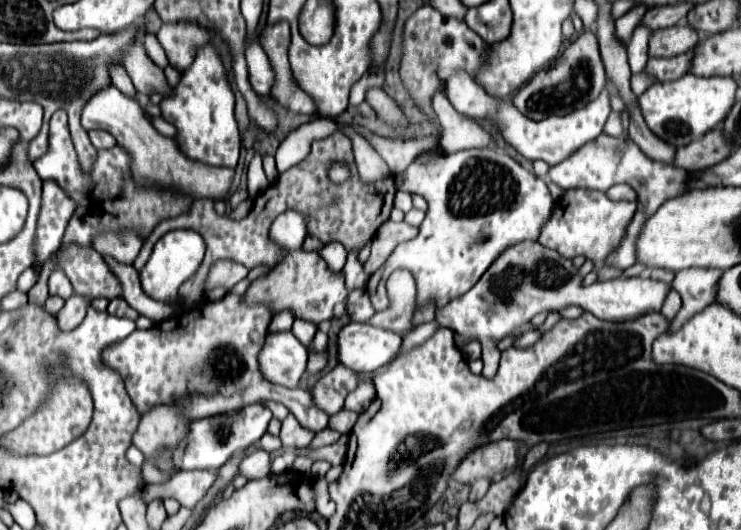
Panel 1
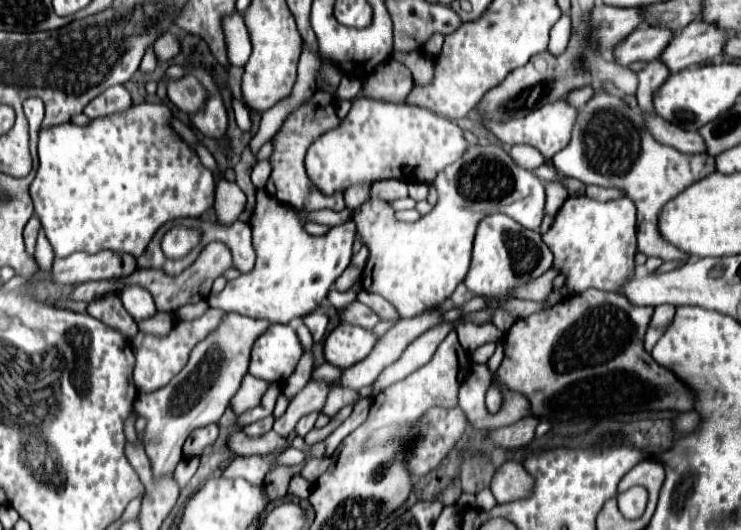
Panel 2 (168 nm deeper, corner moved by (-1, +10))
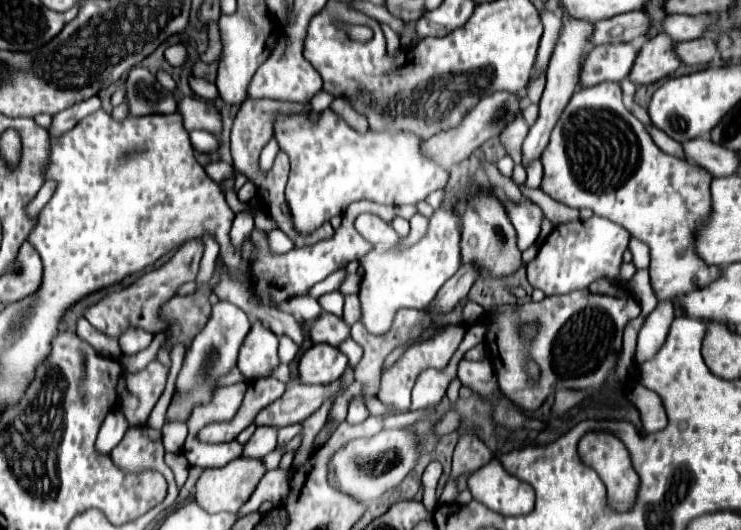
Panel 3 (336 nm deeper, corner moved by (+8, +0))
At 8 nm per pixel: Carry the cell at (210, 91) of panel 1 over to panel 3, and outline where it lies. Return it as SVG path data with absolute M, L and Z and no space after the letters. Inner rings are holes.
M194 130L194 132L190 132L190 140L192 140L194 150L198 150L198 152L210 154L210 152L216 152L216 150L218 150L218 140L216 140L216 136L210 134L210 132Z

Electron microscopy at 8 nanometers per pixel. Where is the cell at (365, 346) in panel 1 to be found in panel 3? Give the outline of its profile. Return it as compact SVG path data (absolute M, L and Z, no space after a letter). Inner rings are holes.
M316 344L308 348L298 362L298 380L302 384L318 386L338 380L348 364L348 358L334 346Z

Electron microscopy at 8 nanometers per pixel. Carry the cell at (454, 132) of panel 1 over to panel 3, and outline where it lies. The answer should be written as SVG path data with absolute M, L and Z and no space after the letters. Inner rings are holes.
M380 22L380 26L382 26L384 36L388 38L388 52L396 52L396 50L400 48L400 38L398 38L398 34L396 34L388 24L382 24L382 22Z

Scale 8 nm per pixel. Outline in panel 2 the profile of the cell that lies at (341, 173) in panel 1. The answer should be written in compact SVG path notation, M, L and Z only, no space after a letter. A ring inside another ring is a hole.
M359 98L353 100L351 112L337 130L329 130L309 146L305 166L309 178L327 194L333 194L333 190L347 190L365 180L401 178L429 184L435 174L453 164L465 148L467 142L461 128L443 116L421 106Z

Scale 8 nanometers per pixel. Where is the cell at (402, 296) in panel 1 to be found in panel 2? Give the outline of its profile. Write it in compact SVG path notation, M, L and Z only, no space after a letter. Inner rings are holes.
M353 302L353 306L349 306L349 310L345 310L341 314L341 322L349 322L349 324L357 324L357 326L365 326L365 328L375 328L379 324L379 316L367 308L361 302Z

